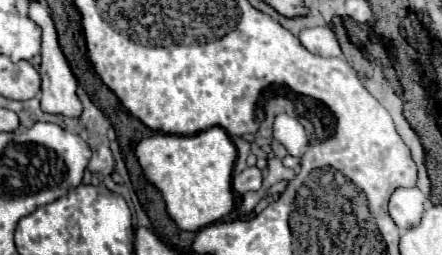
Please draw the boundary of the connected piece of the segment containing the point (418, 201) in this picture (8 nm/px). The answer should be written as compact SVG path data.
M418 187L412 189L396 189L390 197L390 217L398 225L400 231L416 227L420 223L424 211L424 193Z

